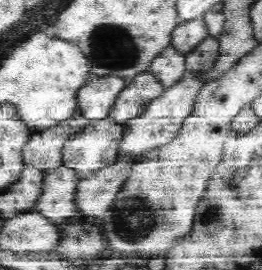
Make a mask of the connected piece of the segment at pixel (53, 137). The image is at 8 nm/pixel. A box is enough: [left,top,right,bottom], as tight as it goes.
[23,113,91,171]

